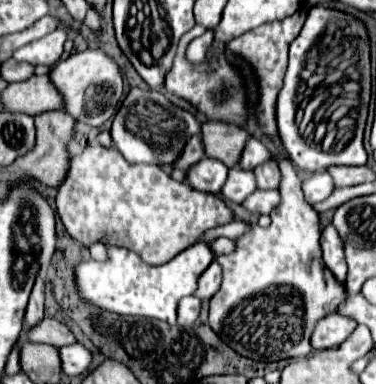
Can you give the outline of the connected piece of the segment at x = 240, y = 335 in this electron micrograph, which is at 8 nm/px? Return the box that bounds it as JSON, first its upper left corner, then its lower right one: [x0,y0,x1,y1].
[210,161,346,361]

